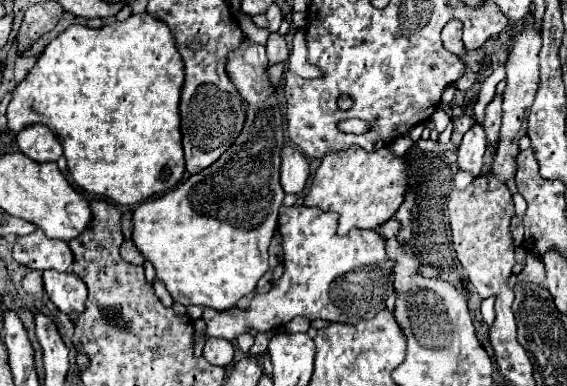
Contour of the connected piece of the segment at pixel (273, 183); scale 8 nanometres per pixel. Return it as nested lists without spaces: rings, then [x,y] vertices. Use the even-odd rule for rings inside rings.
[[[246,40],[242,48],[230,52],[226,72],[236,84],[238,92],[248,100],[248,122],[244,132],[236,138],[236,144],[208,166],[204,172],[192,174],[188,180],[180,182],[174,190],[166,192],[156,200],[146,200],[134,208],[132,214],[132,242],[142,252],[144,260],[152,262],[156,278],[166,286],[174,302],[184,306],[200,304],[214,310],[228,310],[236,302],[250,294],[258,280],[268,270],[268,244],[276,230],[278,210],[282,206],[284,190],[280,188],[280,150],[284,146],[282,114],[276,100],[276,92],[268,82],[268,60],[264,46]]]

